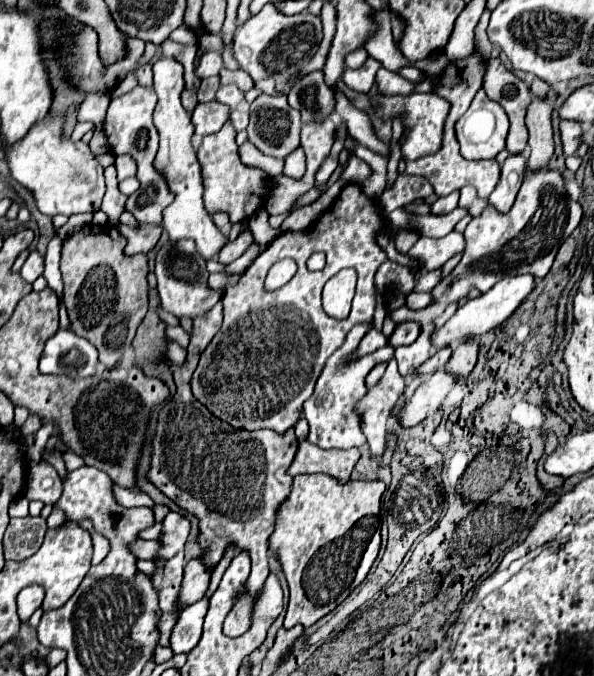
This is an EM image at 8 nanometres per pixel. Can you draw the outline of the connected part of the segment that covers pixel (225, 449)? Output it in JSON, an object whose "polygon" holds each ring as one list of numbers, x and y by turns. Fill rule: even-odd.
{"polygon":[[216,304,204,318,192,318,192,332,190,332,190,344,186,348,188,356,182,366,176,366,168,360,168,366,172,368,172,376,176,382,176,394,168,404,164,404,158,410,158,422,152,438,152,456,150,456,150,470,146,478,170,500,174,500,182,510,190,512,198,518,198,544,202,548,202,560,204,566,216,568,222,560,226,548,234,544,238,550,246,550,252,560,252,572,246,582,245,593,236,600,232,612,224,620,224,634,231,638,244,634,252,623,252,606,254,606,256,594,266,576,268,576,268,538,276,524,276,510,280,508,280,502,288,498,288,490,292,488,292,478,286,474,288,466,292,464,292,458,298,448,298,440,294,436,294,428,290,428,286,434,276,434,272,430,236,430,230,424,218,420,210,410,200,404,192,392,190,392,190,376,198,364,200,352,210,344,212,336,220,330,222,322,222,306]]}

